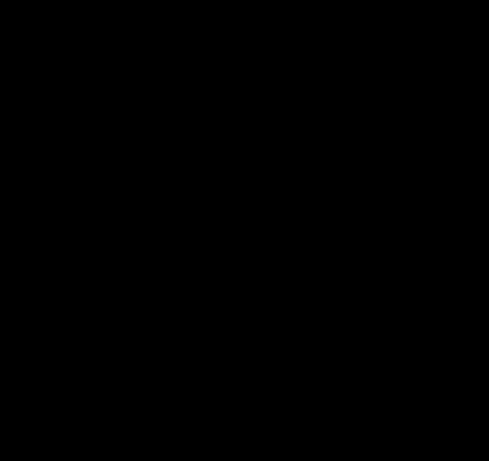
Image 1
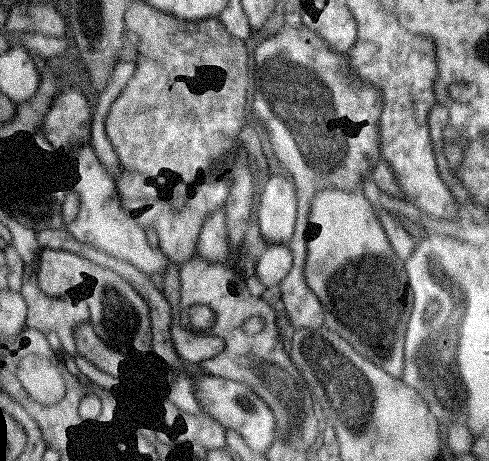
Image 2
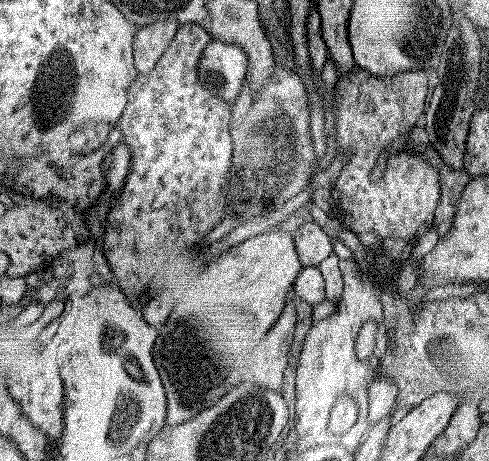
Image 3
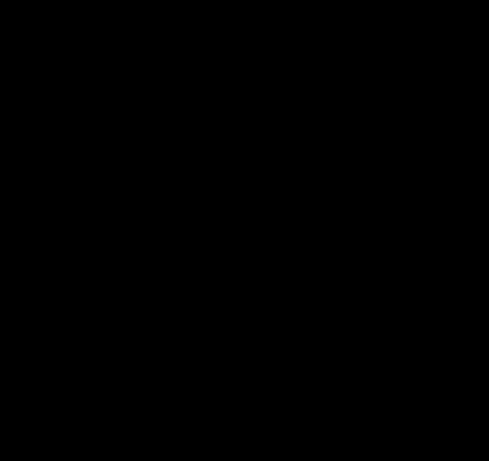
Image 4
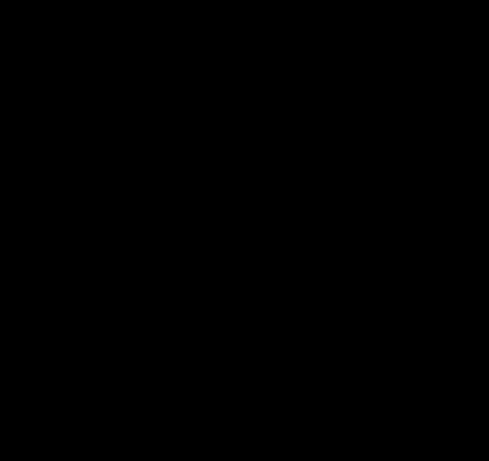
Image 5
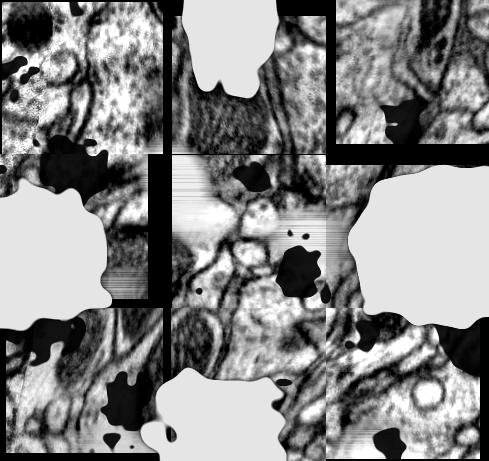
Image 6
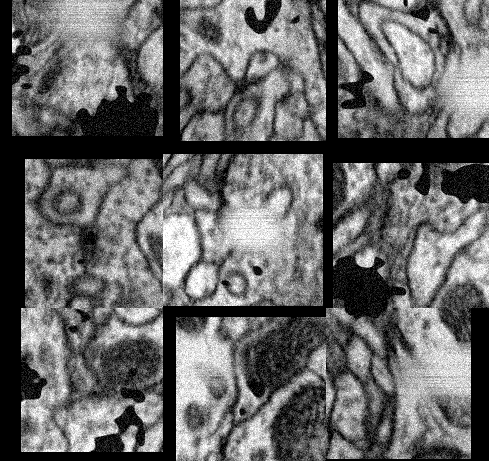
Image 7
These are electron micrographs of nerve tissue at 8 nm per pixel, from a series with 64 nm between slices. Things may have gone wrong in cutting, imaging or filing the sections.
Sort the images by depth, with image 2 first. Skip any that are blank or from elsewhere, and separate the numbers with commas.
2, 6, 3, 7

